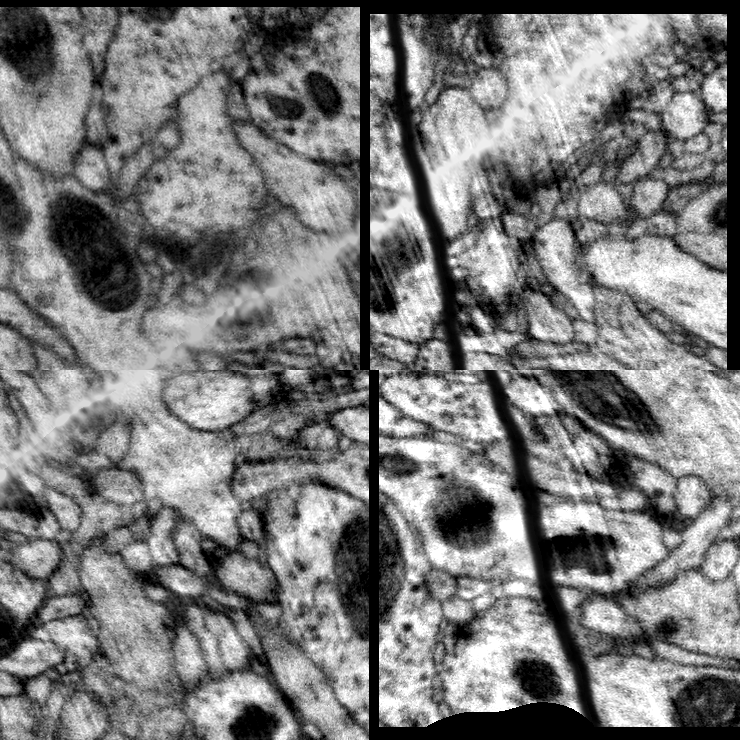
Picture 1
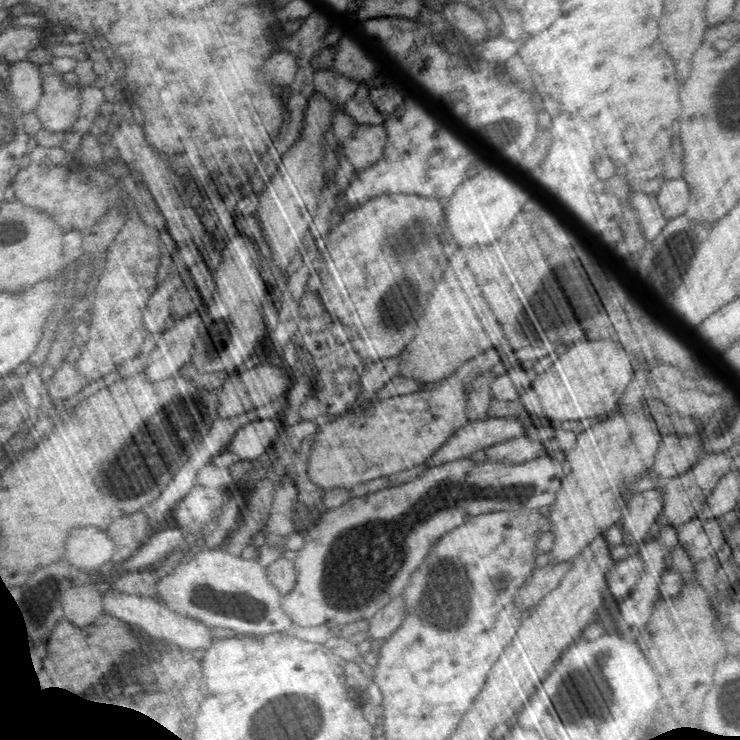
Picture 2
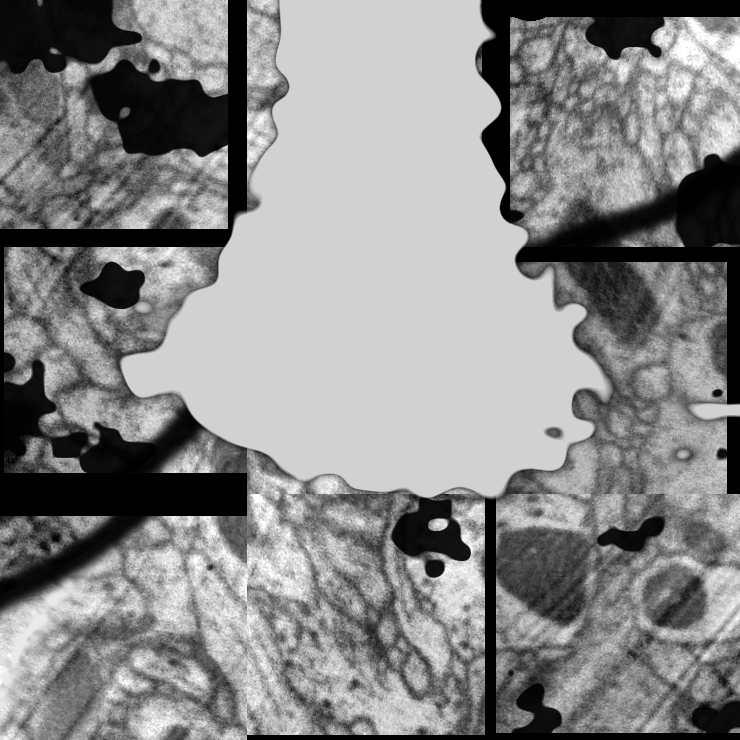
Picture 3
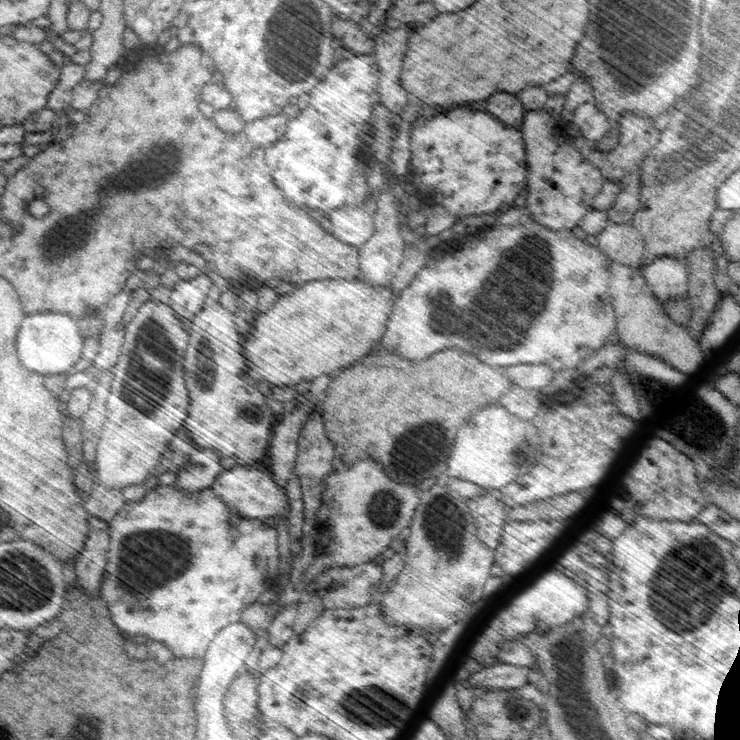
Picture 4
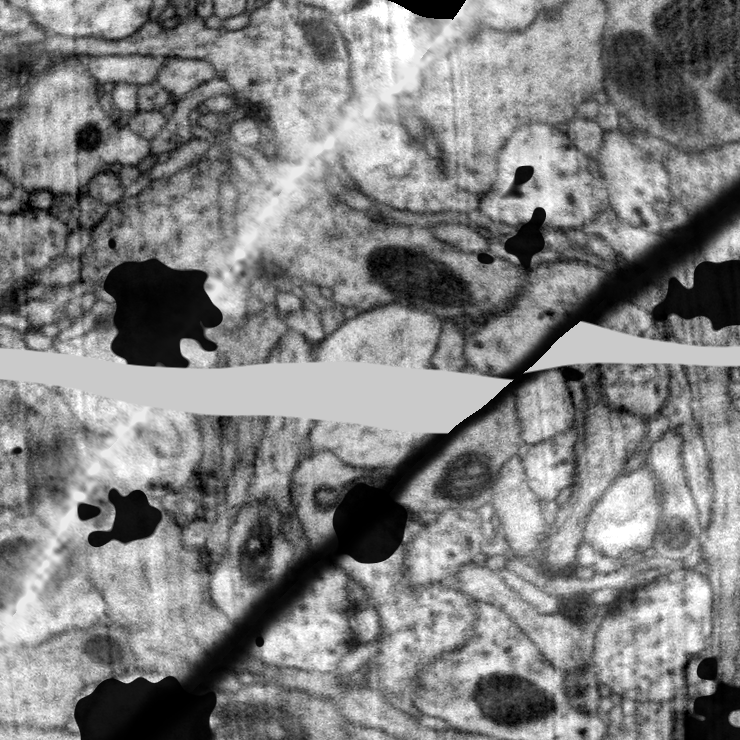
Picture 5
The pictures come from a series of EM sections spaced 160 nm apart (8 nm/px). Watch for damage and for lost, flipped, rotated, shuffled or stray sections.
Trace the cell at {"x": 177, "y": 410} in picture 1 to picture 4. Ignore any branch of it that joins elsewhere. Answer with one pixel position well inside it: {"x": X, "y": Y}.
{"x": 493, "y": 448}

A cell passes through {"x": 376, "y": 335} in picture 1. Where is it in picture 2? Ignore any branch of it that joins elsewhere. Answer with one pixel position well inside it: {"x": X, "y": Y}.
{"x": 376, "y": 375}

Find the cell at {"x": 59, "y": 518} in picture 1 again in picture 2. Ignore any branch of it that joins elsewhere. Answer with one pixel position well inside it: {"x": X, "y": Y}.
{"x": 726, "y": 497}

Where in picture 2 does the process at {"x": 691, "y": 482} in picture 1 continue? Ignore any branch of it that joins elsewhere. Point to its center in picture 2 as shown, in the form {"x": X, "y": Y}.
{"x": 88, "y": 549}

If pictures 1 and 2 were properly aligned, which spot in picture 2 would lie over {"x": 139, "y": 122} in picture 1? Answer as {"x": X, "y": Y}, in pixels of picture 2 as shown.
{"x": 634, "y": 156}

